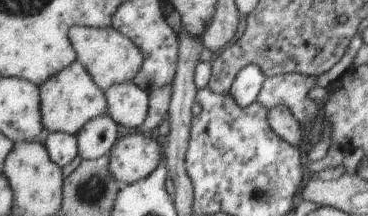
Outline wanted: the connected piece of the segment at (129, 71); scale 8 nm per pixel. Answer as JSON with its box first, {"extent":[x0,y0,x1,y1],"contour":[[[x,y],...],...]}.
{"extent":[67,25,142,89],"contour":[[[72,25],[67,30],[67,37],[76,53],[75,61],[87,69],[97,86],[107,89],[114,83],[131,81],[138,72],[142,62],[141,52],[133,45],[132,40],[121,35],[111,25],[104,28]]]}

